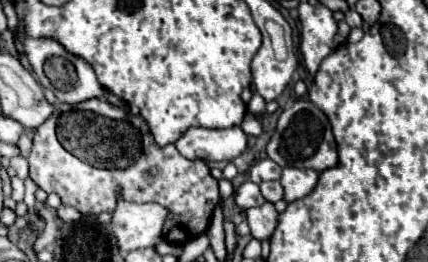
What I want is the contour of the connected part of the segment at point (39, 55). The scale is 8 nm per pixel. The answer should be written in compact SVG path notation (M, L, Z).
M24 36L23 48L25 48L25 52L27 52L27 58L29 58L31 66L33 66L33 72L35 72L35 76L37 76L37 80L39 80L43 86L47 86L47 88L53 88L53 86L51 86L49 78L47 78L45 72L43 72L43 64L45 64L51 56L61 56L61 58L67 58L67 60L73 58L71 54L67 54L67 50L63 50L63 46L59 46L59 42L55 42L55 40L51 40L51 38L39 38L39 40L35 40L35 38Z

